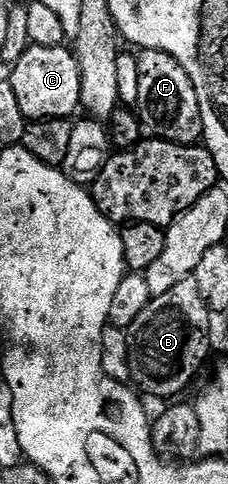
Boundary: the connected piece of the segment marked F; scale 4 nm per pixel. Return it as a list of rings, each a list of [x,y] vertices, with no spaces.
[[[142,50],[137,55],[139,64],[139,100],[136,113],[141,120],[143,127],[153,137],[163,138],[169,142],[178,142],[182,146],[192,146],[203,141],[202,117],[200,116],[200,100],[196,96],[196,88],[184,72],[181,64],[168,52],[163,50]]]

